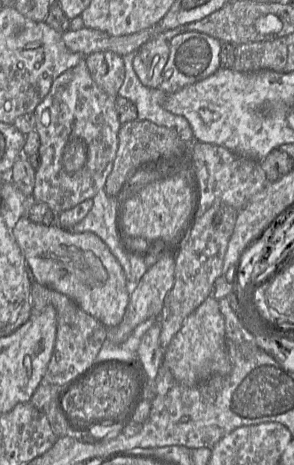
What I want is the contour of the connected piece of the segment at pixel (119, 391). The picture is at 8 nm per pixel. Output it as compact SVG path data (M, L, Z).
M119 366L100 368L64 395L63 414L70 421L82 424L122 424L131 415L140 398L140 384L130 369Z

